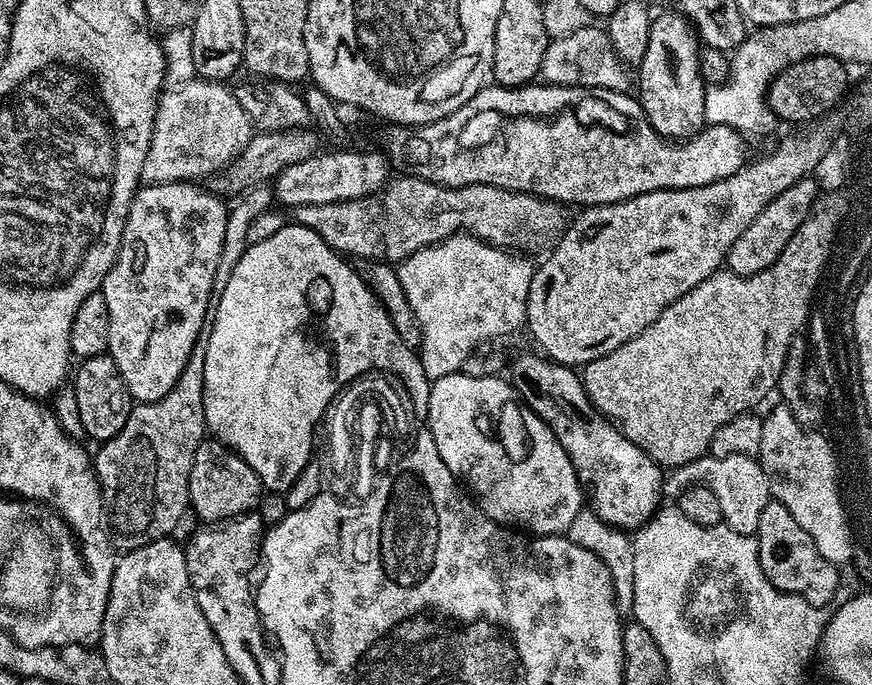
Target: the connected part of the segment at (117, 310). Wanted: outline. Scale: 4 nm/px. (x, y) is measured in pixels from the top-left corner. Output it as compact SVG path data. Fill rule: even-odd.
M199 183L137 187L128 217L124 219L124 233L116 261L102 285L110 318L107 355L118 366L122 382L126 382L128 392L136 402L149 404L170 394L194 350L202 322L210 316L210 305L214 300L214 270L218 270L218 258L222 255L222 242L226 238L229 205L209 192L207 187L200 185L199 188L196 184Z

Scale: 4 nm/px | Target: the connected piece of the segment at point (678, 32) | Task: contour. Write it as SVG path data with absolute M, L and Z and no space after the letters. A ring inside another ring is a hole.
M679 11L664 12L652 21L650 46L646 46L640 72L639 101L650 126L659 136L673 142L687 140L705 127L704 90L706 83L700 74L699 52L701 41L688 17Z

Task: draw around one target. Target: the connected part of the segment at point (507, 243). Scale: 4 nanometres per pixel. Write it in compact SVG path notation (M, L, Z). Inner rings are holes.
M404 174L399 178L401 180L389 179L380 191L362 198L298 206L294 209L295 223L314 230L314 234L322 237L336 252L348 258L361 256L364 262L399 262L418 250L440 243L447 236L457 235L461 230L493 244L495 248L515 250L520 254L544 254L562 239L570 223L569 209L561 201L534 196L531 192L512 192L508 188L495 188L489 184L444 188L441 184L419 180L417 176Z

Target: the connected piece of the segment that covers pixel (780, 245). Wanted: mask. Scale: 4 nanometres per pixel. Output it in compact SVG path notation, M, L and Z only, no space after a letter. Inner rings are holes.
M805 178L774 198L754 218L741 237L730 246L726 257L727 271L739 276L753 276L767 270L780 257L782 250L786 250L786 242L790 242L790 238L794 238L794 234L800 229L802 222L812 215L817 207L816 192L818 193L816 180Z

